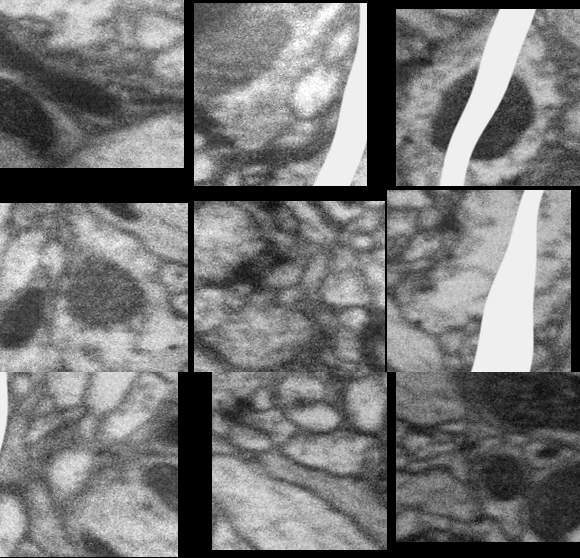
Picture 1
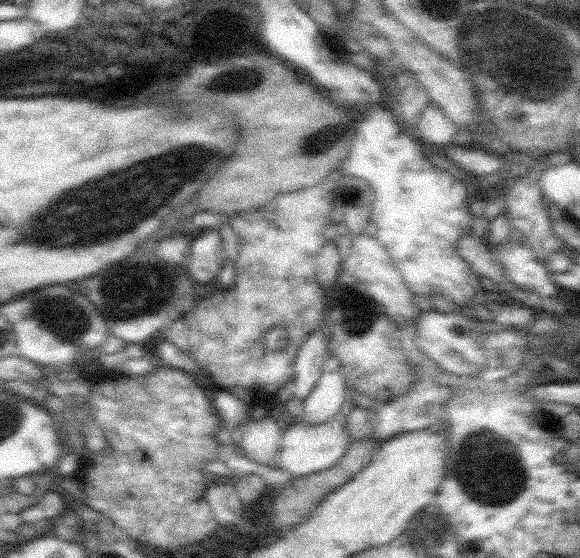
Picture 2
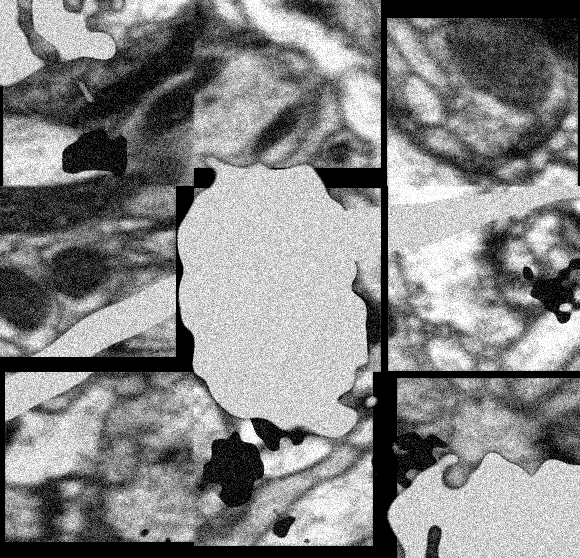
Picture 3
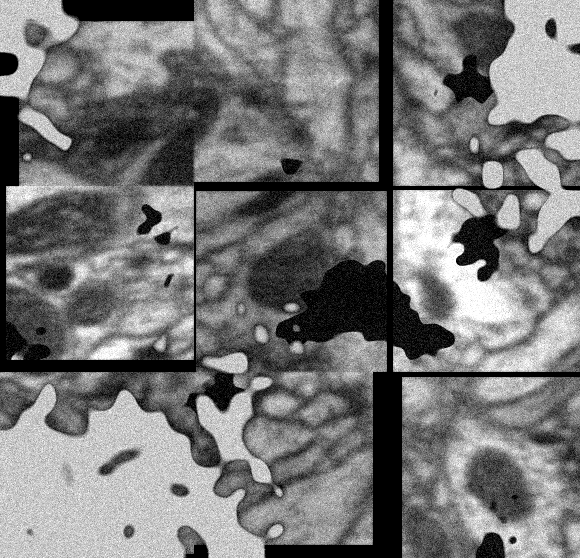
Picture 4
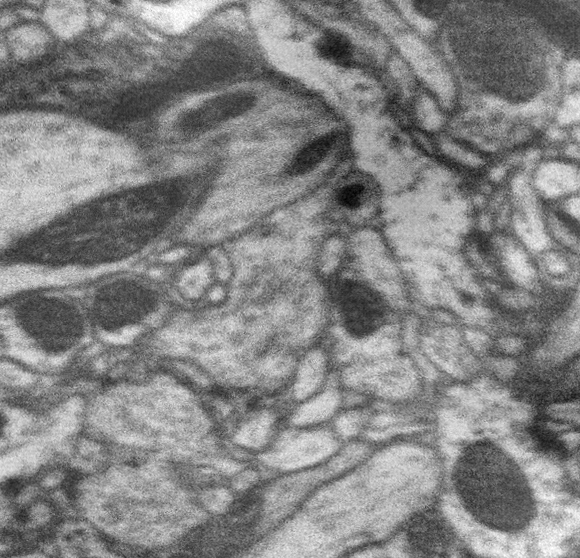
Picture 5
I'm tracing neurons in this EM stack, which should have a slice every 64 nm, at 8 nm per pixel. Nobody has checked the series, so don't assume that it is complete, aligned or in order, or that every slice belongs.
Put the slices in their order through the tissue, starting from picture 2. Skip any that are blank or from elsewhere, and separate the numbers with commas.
2, 5, 3, 1, 4

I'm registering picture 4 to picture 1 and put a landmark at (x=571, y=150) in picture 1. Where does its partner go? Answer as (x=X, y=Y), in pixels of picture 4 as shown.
(x=422, y=514)

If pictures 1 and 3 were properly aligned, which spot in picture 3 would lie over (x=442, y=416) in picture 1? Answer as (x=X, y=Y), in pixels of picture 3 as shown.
(x=139, y=214)

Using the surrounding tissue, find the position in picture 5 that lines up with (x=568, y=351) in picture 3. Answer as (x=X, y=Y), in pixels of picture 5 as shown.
(x=574, y=352)

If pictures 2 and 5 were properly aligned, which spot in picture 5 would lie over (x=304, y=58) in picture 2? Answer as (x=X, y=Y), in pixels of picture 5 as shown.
(x=307, y=66)

